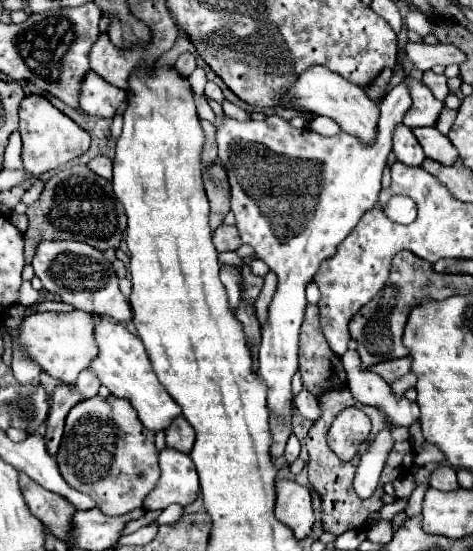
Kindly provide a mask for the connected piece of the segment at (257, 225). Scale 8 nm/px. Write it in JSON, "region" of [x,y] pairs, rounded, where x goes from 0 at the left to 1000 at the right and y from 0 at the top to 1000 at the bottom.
{"region":[[[844,152],[801,185],[801,221],[797,247],[784,261],[772,261],[755,247],[712,243],[712,247],[679,247],[666,236],[624,232],[611,218],[590,214],[581,207],[560,211],[556,218],[497,218],[471,207],[467,229],[459,232],[459,261],[463,261],[463,298],[480,309],[484,338],[488,338],[488,381],[501,399],[505,428],[514,443],[526,443],[543,468],[564,475],[564,483],[586,497],[586,530],[569,555],[569,584],[556,592],[552,628],[548,628],[548,672],[543,682],[560,693],[569,711],[569,748],[581,748],[594,762],[615,766],[619,733],[615,733],[615,686],[628,675],[628,617],[632,595],[641,584],[641,563],[649,555],[645,519],[658,512],[674,475],[708,461],[717,439],[742,421],[742,414],[759,403],[772,381],[793,374],[801,345],[805,345],[805,312],[818,298],[818,279],[827,276],[827,243],[831,229],[852,218],[852,207],[869,192],[869,174],[860,156]]]}

